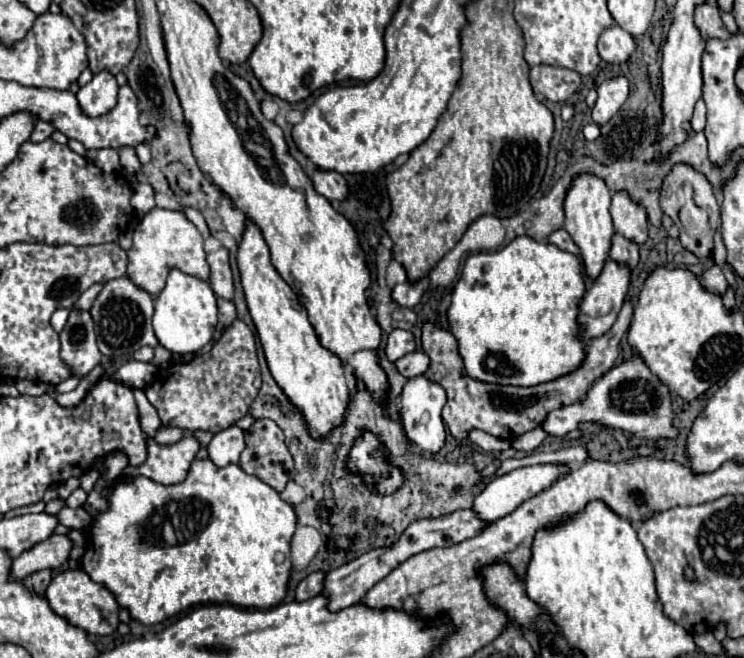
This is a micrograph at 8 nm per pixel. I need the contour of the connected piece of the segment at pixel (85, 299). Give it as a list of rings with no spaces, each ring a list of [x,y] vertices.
[[[102,282],[100,284],[94,284],[94,286],[90,286],[80,298],[78,298],[78,302],[76,302],[76,308],[80,308],[80,310],[88,310],[90,306],[92,306],[92,302],[94,302],[94,298],[100,294],[100,290],[102,290]]]

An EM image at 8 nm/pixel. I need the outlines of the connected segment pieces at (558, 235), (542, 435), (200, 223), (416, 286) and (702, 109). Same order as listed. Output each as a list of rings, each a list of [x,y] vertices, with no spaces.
[[[556,230],[554,234],[548,236],[548,242],[558,246],[558,248],[562,248],[562,250],[566,250],[566,252],[570,252],[570,254],[574,254],[574,256],[580,254],[578,246],[572,242],[572,238],[570,238],[570,234],[566,230]]]
[[[534,428],[534,430],[530,430],[530,432],[526,432],[526,434],[518,436],[518,438],[514,438],[514,440],[512,440],[512,448],[514,448],[514,450],[532,452],[532,450],[536,450],[536,448],[546,440],[546,436],[548,436],[548,434],[546,434],[542,428]]]
[[[184,206],[182,210],[180,210],[198,230],[200,230],[200,234],[204,236],[204,238],[208,238],[210,236],[210,232],[208,232],[208,226],[206,226],[206,222],[204,222],[204,218],[202,218],[202,214],[198,212],[198,210],[194,210],[194,208],[188,208],[188,206]]]
[[[424,276],[424,278],[420,278],[420,280],[416,280],[416,282],[396,284],[396,286],[394,286],[394,290],[392,290],[392,298],[394,298],[400,306],[414,308],[414,306],[420,302],[422,294],[426,292],[428,284],[430,284],[430,278],[428,278],[428,276]]]
[[[700,100],[696,104],[696,110],[694,110],[694,118],[692,118],[692,130],[694,132],[702,132],[706,126],[706,106],[704,100]]]

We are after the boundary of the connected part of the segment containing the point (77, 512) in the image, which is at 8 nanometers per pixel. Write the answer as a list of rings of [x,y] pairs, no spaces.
[[[64,506],[57,514],[57,518],[62,525],[75,530],[88,528],[93,522],[92,516],[82,507],[71,509]]]

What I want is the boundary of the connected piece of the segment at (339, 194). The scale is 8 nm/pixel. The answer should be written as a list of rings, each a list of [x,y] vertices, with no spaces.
[[[316,170],[316,174],[312,176],[312,182],[314,182],[316,192],[322,194],[324,198],[328,198],[330,202],[342,202],[342,200],[346,200],[348,184],[346,184],[346,180],[344,180],[342,174]]]

